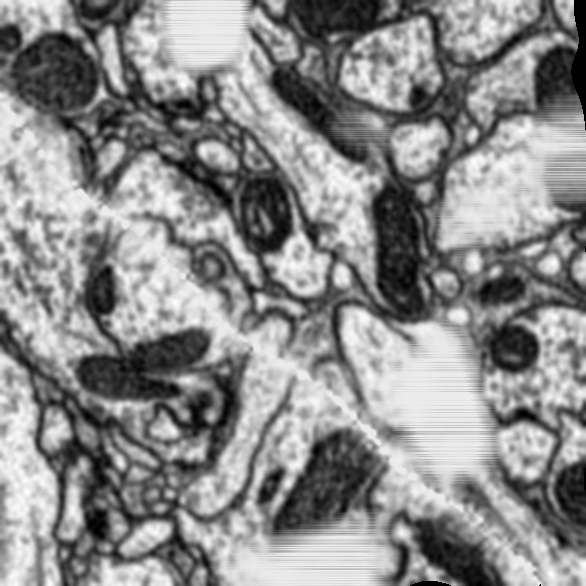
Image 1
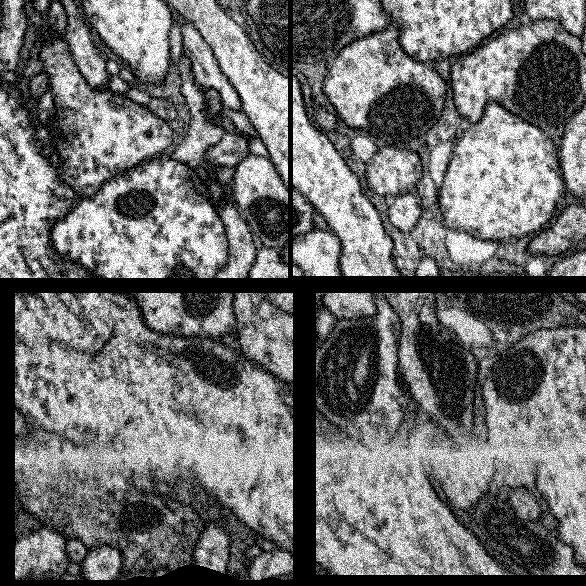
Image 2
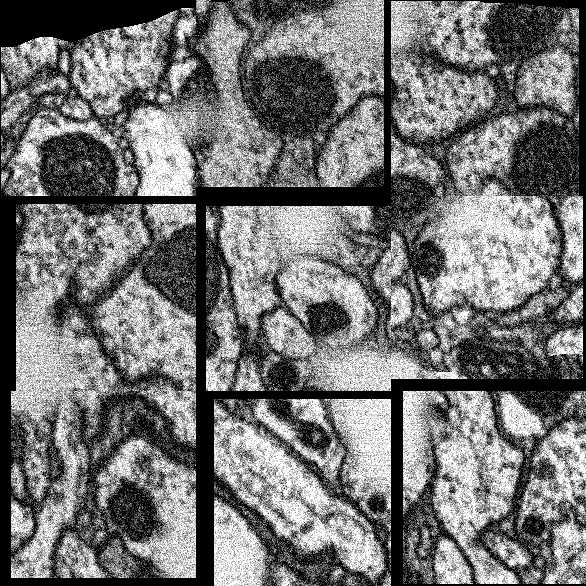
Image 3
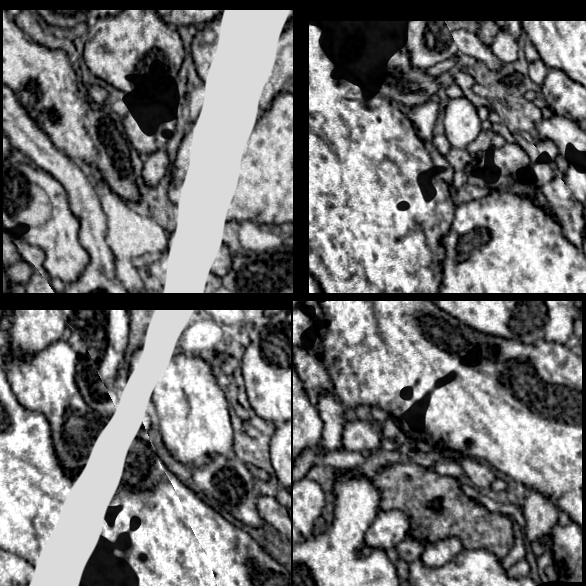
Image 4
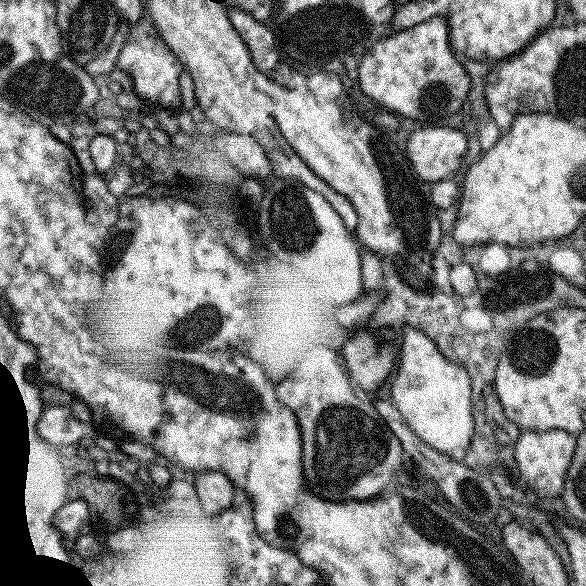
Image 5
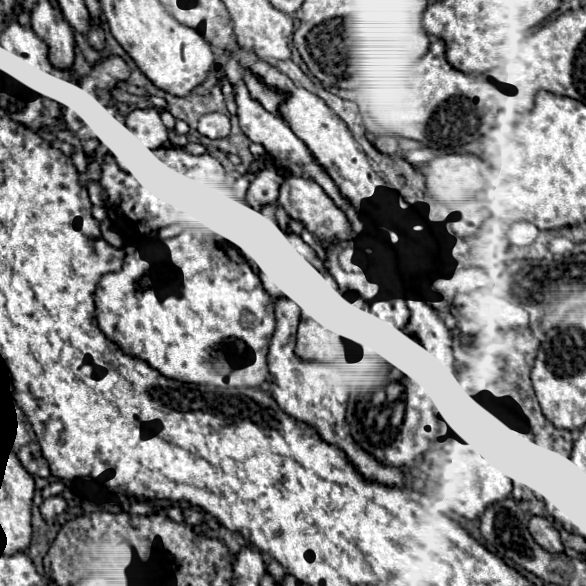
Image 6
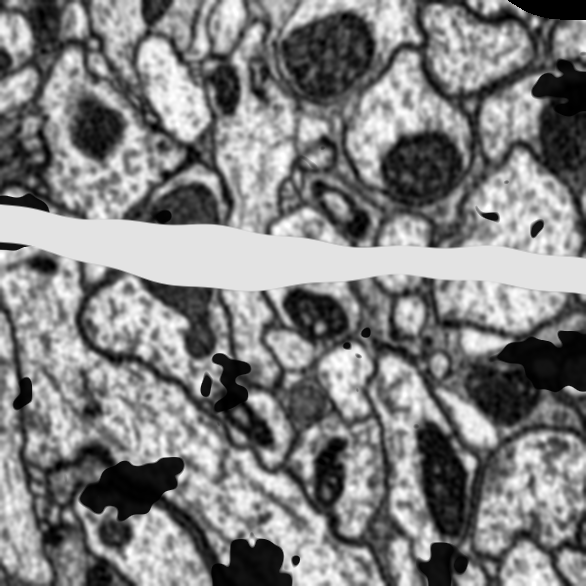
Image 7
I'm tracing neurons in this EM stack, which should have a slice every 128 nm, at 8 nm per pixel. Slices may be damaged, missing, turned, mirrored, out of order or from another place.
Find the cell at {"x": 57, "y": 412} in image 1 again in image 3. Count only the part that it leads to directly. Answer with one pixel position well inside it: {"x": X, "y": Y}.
{"x": 15, "y": 521}

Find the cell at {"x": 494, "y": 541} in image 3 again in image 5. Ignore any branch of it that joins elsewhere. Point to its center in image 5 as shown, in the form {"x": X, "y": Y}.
{"x": 533, "y": 555}

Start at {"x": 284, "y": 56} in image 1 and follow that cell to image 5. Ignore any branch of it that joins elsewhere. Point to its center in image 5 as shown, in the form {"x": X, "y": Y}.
{"x": 262, "y": 44}

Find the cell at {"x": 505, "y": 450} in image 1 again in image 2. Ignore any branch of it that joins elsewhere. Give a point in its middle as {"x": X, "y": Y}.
{"x": 565, "y": 478}

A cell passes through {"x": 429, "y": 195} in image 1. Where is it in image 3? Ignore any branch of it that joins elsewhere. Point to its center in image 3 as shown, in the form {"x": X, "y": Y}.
{"x": 392, "y": 308}

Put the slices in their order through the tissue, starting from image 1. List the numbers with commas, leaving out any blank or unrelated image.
1, 5, 4, 6, 2, 7, 3

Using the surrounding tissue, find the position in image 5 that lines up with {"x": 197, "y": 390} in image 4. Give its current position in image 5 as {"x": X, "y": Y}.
{"x": 447, "y": 407}

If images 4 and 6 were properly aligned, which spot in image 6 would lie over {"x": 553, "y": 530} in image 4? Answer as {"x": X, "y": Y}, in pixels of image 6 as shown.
{"x": 265, "y": 570}

